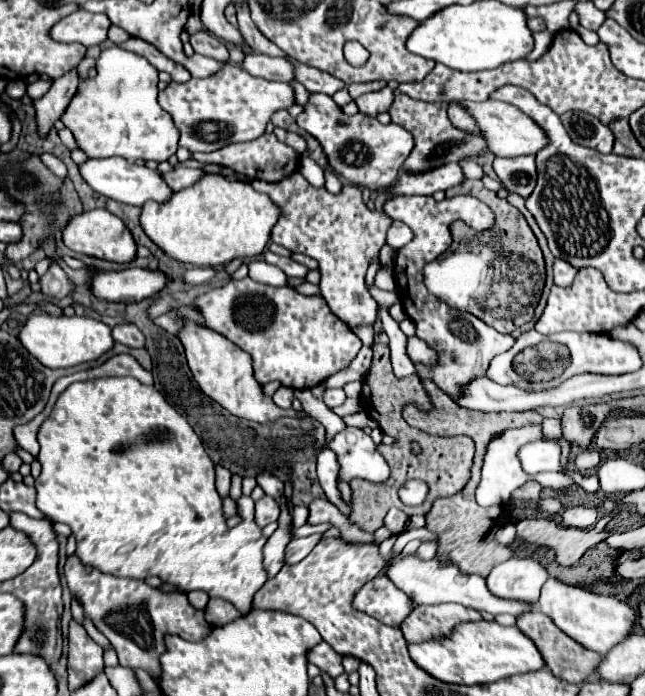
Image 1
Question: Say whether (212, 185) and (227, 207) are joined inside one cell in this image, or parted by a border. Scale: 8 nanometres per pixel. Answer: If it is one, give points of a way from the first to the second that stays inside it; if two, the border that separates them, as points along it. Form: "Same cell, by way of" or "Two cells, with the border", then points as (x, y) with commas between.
Same cell, by way of (217, 199)

